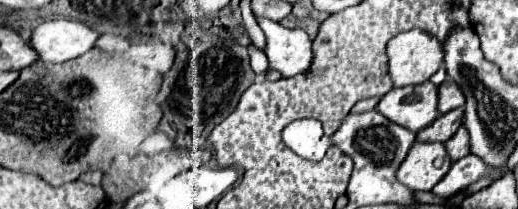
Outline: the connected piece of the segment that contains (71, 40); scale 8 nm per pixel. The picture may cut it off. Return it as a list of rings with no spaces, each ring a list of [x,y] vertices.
[[[47,20],[33,32],[31,46],[43,62],[67,62],[89,52],[99,38],[99,32],[77,20]]]

